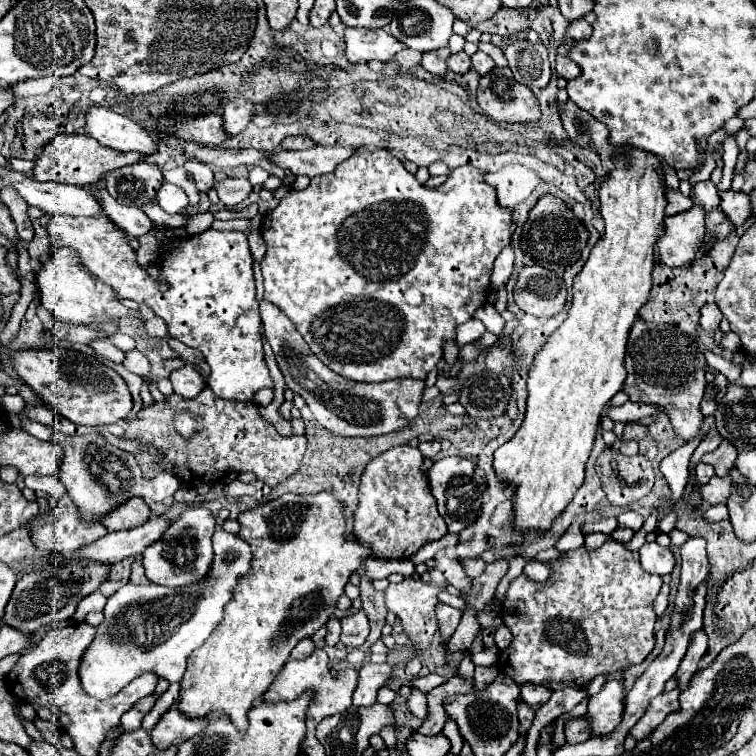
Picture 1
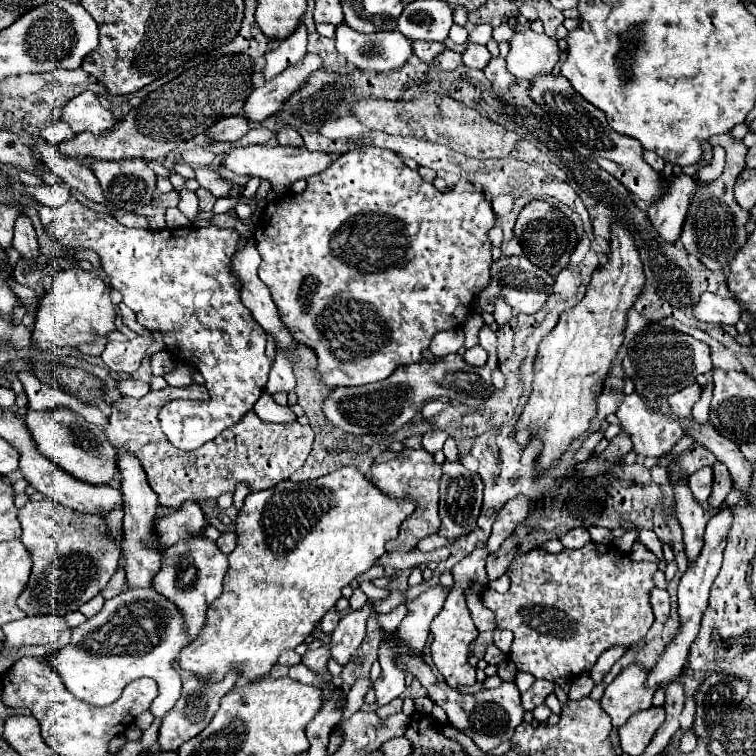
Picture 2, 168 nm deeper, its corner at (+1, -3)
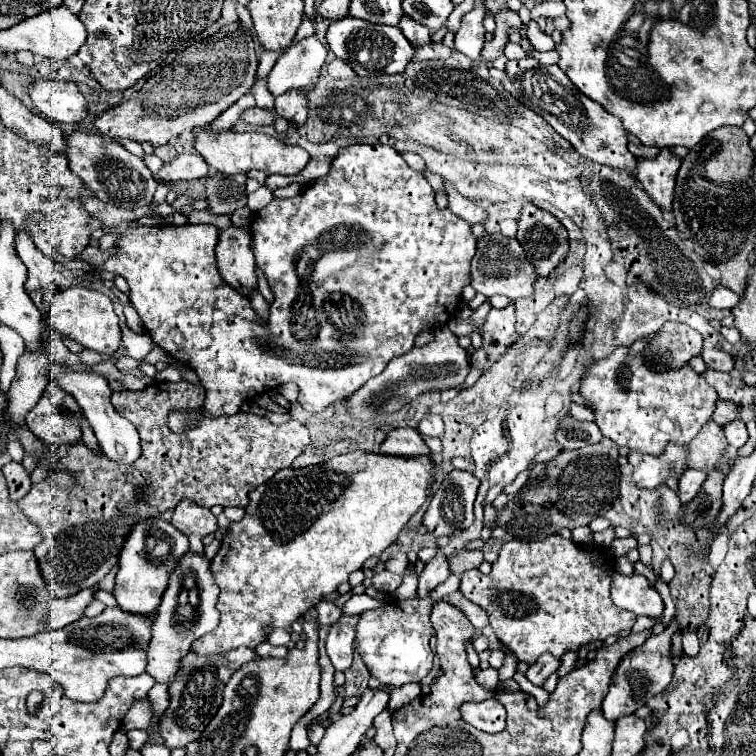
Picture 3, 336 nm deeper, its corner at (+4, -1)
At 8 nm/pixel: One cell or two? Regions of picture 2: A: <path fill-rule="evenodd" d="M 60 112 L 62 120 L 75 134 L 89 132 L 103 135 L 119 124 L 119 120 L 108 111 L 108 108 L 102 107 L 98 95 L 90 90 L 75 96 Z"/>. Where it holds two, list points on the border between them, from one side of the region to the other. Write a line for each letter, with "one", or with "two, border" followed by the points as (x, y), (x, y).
A: one

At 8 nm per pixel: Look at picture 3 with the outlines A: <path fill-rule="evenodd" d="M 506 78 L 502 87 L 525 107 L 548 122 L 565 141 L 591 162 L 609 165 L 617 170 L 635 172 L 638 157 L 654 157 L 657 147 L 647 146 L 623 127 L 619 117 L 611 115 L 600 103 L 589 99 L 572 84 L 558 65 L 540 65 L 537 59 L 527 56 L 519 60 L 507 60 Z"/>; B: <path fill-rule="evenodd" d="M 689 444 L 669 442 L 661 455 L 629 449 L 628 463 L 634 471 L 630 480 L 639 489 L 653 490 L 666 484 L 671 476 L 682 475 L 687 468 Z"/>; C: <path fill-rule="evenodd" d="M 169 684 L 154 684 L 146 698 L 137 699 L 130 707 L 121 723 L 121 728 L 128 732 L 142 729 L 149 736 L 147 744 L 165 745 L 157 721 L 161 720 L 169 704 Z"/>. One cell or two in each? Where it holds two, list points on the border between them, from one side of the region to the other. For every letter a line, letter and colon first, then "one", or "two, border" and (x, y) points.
A: two, border (627, 132), (627, 148), (637, 157)
B: one
C: two, border (148, 696), (153, 709), (156, 722)

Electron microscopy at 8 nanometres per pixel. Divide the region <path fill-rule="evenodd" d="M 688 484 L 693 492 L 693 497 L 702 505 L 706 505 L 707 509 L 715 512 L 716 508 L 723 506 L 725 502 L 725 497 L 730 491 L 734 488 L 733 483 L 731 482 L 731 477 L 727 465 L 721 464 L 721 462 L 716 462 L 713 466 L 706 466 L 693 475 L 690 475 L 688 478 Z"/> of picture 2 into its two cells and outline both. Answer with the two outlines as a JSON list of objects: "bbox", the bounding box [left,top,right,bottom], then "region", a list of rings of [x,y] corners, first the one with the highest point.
[{"bbox":[706,462,734,512],"region":[[[716,462],[712,466],[713,468],[713,488],[712,493],[708,501],[706,502],[707,509],[715,512],[716,508],[723,506],[725,502],[725,497],[734,488],[731,482],[731,477],[727,465],[721,464],[721,462]]]},{"bbox":[688,466,713,505],"region":[[[706,466],[688,478],[688,484],[693,492],[693,497],[702,505],[706,505],[713,488],[713,468]]]}]

